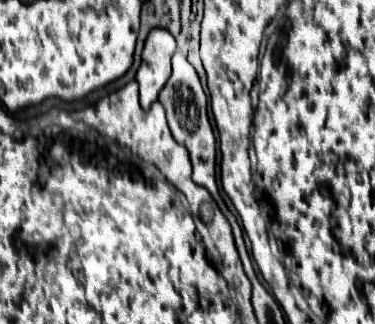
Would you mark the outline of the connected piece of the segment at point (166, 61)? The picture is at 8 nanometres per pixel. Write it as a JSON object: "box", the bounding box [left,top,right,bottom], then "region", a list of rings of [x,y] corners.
{"box":[137,28,175,110],"region":[[[153,28],[145,40],[141,66],[137,70],[141,108],[147,110],[157,100],[161,88],[169,80],[173,54],[175,54],[175,38],[163,28]]]}

